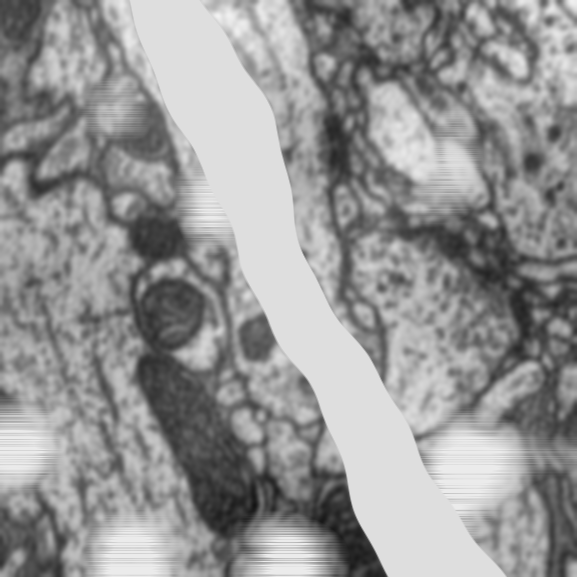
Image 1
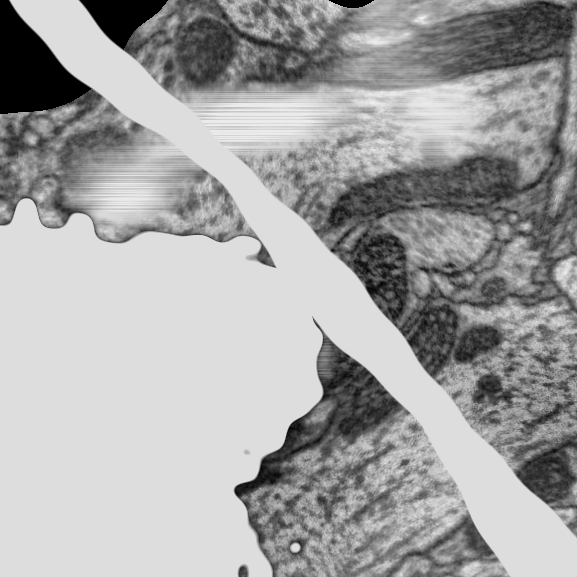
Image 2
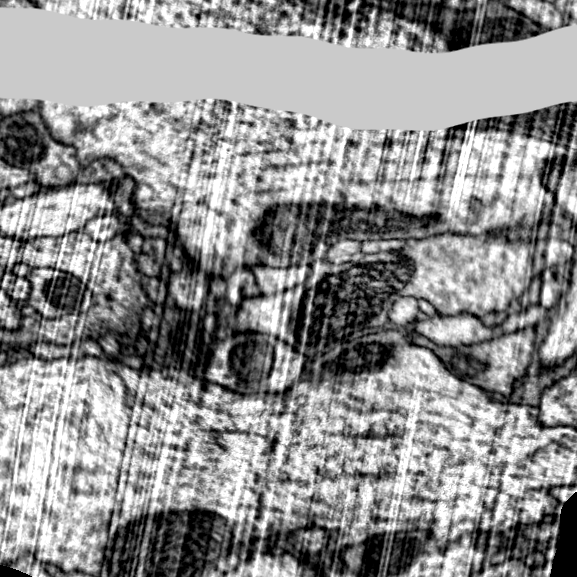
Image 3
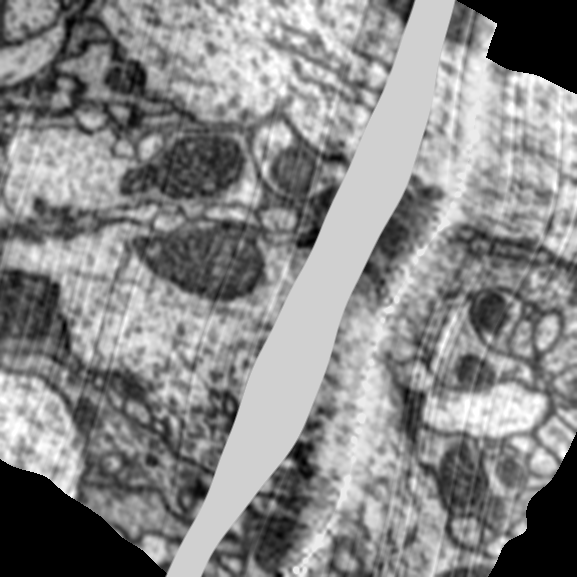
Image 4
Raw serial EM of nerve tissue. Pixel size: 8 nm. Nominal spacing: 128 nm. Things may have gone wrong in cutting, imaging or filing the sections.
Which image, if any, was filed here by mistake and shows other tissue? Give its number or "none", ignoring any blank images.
none

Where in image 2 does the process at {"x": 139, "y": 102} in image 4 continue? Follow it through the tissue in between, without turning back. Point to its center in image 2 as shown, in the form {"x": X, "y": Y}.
{"x": 512, "y": 276}

